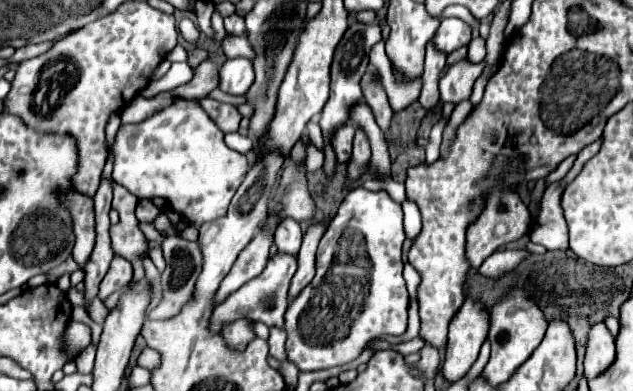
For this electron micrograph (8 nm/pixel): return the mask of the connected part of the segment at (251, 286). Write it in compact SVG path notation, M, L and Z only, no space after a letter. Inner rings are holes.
M276 253L268 259L268 265L264 271L242 285L238 291L234 291L224 303L220 303L214 313L210 315L208 329L218 335L218 325L226 325L224 321L236 321L238 317L250 317L252 321L262 321L268 327L284 327L284 311L288 307L288 289L290 281L298 269L298 259L296 255L290 257L290 253Z

